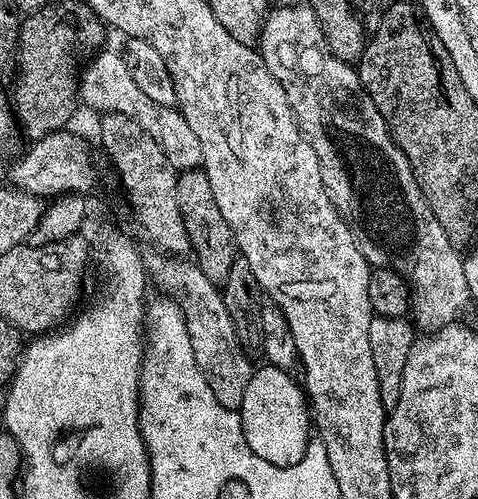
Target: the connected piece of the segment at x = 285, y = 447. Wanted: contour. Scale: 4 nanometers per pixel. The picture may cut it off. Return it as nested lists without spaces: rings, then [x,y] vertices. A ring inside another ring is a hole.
[[[262,366],[252,370],[249,385],[245,385],[245,397],[238,409],[243,436],[257,457],[269,461],[275,467],[292,467],[301,461],[301,457],[305,457],[307,445],[313,438],[309,399],[300,380],[298,383],[290,370]]]

